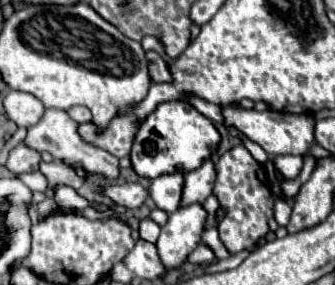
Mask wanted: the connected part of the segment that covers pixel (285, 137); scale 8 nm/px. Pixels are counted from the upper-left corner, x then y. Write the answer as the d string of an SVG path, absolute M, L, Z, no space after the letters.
M239 104L221 106L223 124L227 128L237 128L245 138L257 142L269 156L279 154L299 154L303 156L313 144L313 126L315 118L311 114L281 114L281 112L257 112L241 108Z

